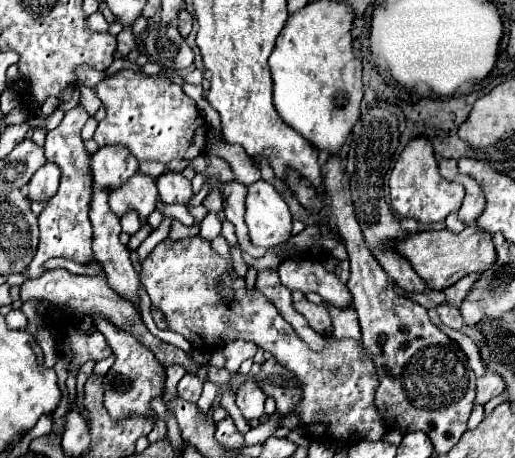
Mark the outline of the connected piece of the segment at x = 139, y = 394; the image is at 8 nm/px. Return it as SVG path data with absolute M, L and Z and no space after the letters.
M93 313L91 317L93 317L97 329L101 333L105 333L109 347L113 349L113 355L117 357L115 365L109 369L109 373L105 377L105 407L107 407L109 415L113 417L113 421L127 419L129 415L155 417L149 401L155 395L163 393L165 369L159 365L155 355L149 349L145 349L145 345L141 345L141 341L137 341L131 333L125 333L125 329L117 329L111 321L107 321L99 313Z

